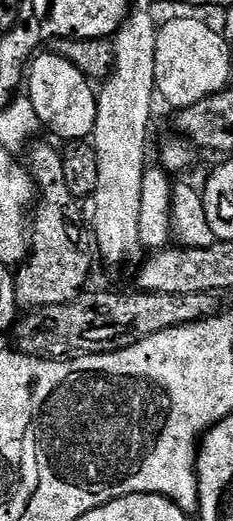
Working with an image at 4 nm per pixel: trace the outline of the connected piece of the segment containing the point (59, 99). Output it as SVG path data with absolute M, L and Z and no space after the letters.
M53 51L43 53L33 56L26 70L26 96L30 99L30 103L34 103L34 111L40 119L41 126L45 130L49 129L54 136L61 137L61 142L64 143L91 138L92 128L96 122L96 102L98 100L97 90L95 88L92 90L93 82L66 58L60 57Z

